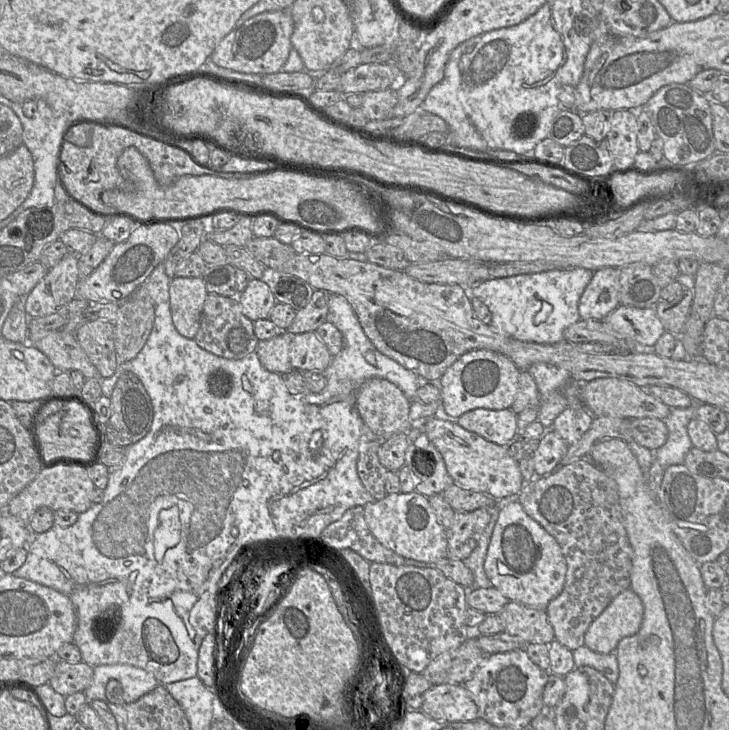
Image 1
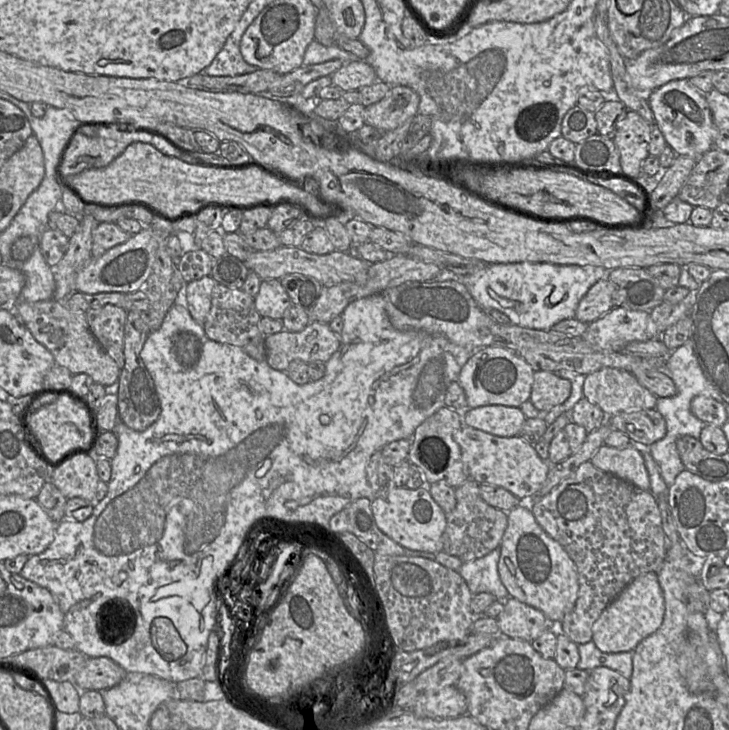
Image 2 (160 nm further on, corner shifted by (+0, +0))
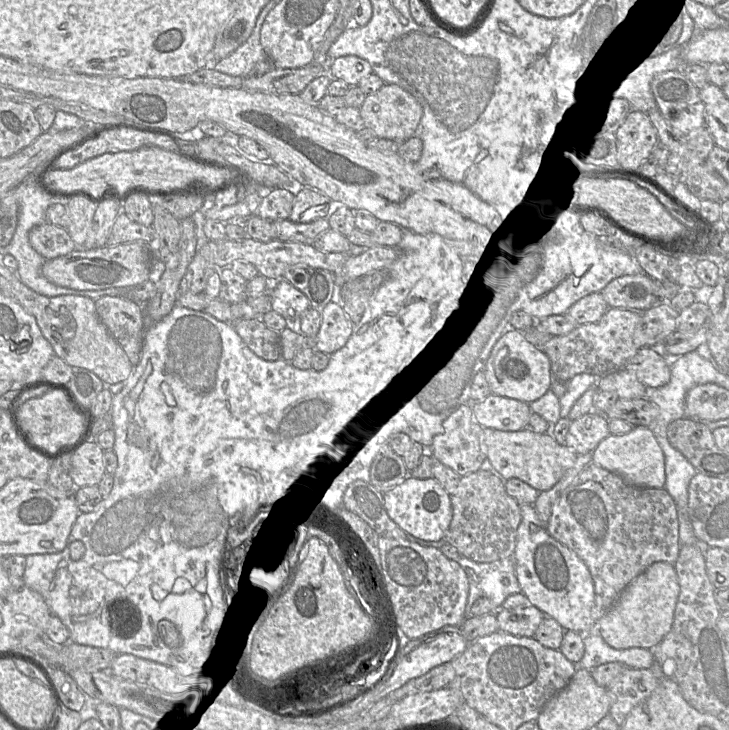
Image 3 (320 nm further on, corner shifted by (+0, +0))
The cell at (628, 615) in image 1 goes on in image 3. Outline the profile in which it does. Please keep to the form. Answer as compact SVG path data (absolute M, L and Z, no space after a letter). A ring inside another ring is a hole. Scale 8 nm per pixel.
M653 563L621 592L615 604L599 620L598 634L614 649L653 649L672 628L679 592L674 564Z

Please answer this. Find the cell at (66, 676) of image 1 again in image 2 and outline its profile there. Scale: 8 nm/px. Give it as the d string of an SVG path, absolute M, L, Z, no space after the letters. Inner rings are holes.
M108 657L88 658L73 682L80 691L104 691L120 683L126 673L124 668Z

